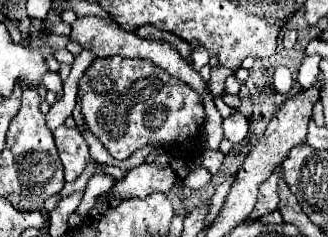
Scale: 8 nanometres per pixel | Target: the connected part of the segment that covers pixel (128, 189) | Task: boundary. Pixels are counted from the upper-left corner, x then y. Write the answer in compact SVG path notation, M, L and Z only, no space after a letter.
M144 162L138 168L130 170L100 198L146 198L152 192L168 192L174 182L176 182L176 174L170 166L156 168Z

